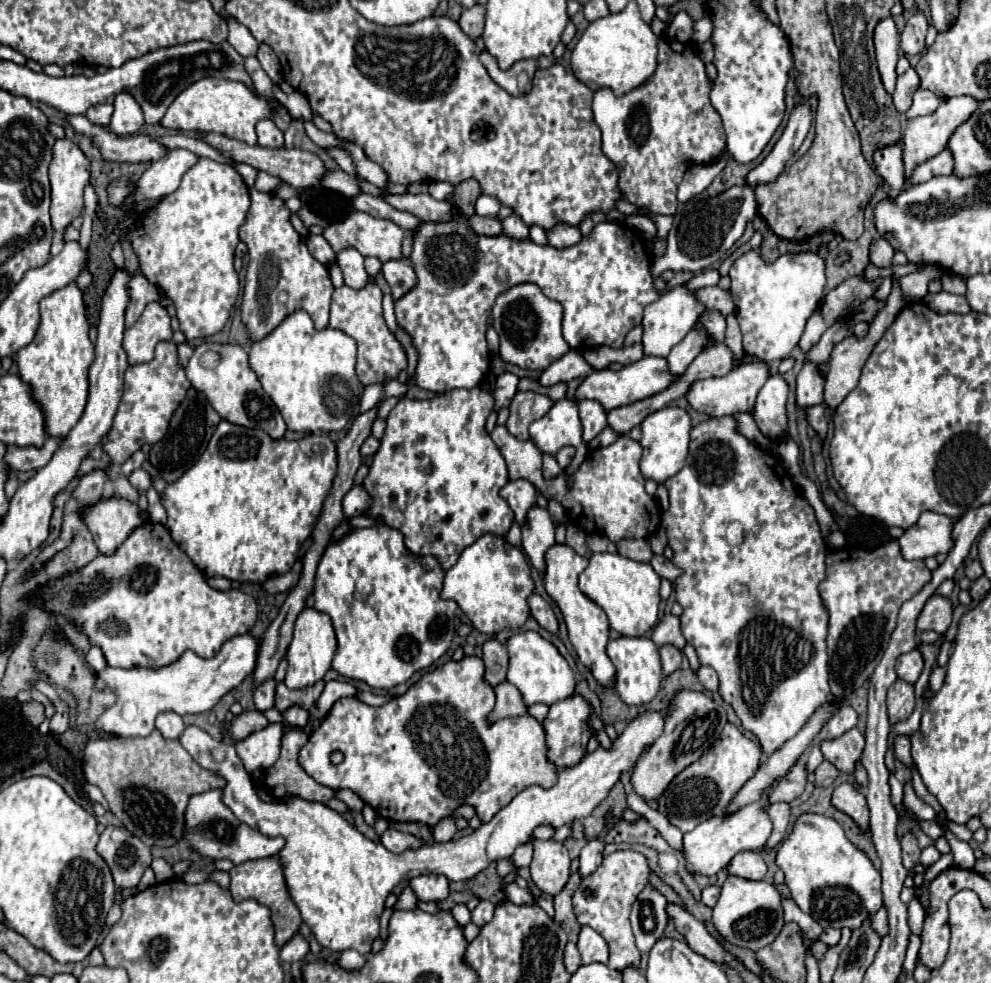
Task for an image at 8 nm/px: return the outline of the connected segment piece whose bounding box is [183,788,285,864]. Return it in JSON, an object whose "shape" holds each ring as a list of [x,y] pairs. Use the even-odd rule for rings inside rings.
{"shape":[[[217,788],[191,796],[191,800],[189,800],[187,808],[185,808],[183,838],[187,840],[191,850],[195,850],[197,854],[213,858],[213,860],[227,858],[233,864],[275,856],[283,848],[283,844],[285,844],[283,838],[267,838],[261,832],[257,832],[257,830],[249,828],[247,824],[239,822],[235,818],[235,814],[223,804],[221,792]]]}

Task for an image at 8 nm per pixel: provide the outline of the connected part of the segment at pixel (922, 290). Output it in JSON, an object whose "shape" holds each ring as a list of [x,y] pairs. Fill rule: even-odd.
{"shape":[[[927,266],[927,268],[921,270],[921,272],[900,277],[899,284],[902,290],[903,302],[907,304],[907,302],[911,302],[911,300],[925,298],[925,294],[928,293],[929,280],[939,278],[939,276],[941,276],[941,270],[939,270],[939,268]]]}

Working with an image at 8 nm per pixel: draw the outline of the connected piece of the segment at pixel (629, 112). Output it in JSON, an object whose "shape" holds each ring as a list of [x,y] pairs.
{"shape":[[[659,40],[659,66],[653,78],[631,90],[625,96],[615,96],[611,88],[599,88],[593,96],[595,122],[603,132],[603,154],[617,166],[619,188],[635,206],[645,206],[653,214],[675,214],[677,186],[691,164],[707,164],[717,160],[725,150],[723,124],[711,100],[711,80],[705,74],[705,64],[691,44],[677,40]]]}

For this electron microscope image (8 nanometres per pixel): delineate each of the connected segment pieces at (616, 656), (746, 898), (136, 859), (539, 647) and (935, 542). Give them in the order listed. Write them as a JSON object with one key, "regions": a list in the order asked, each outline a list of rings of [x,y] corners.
{"regions":[[[[619,636],[615,640],[609,640],[607,644],[607,654],[617,670],[615,674],[615,692],[619,694],[619,698],[625,704],[647,704],[655,698],[655,694],[659,692],[659,682],[663,676],[661,670],[661,660],[659,660],[659,648],[655,646],[655,642],[651,638],[627,638],[627,636]]],[[[727,876],[725,884],[721,886],[721,896],[713,908],[713,924],[729,944],[757,952],[759,948],[771,944],[783,928],[781,896],[773,884],[763,880],[753,882],[739,876]]],[[[107,826],[97,842],[97,852],[109,864],[117,888],[133,888],[151,864],[151,850],[123,826]]],[[[519,632],[507,640],[507,652],[509,652],[509,670],[507,680],[519,688],[523,702],[527,706],[531,704],[555,704],[575,692],[575,678],[567,664],[567,660],[559,654],[559,650],[543,640],[537,632]]],[[[923,512],[919,522],[907,528],[901,538],[897,538],[901,546],[901,554],[905,560],[927,558],[935,554],[947,554],[953,546],[951,528],[955,520],[937,512]]]]}

